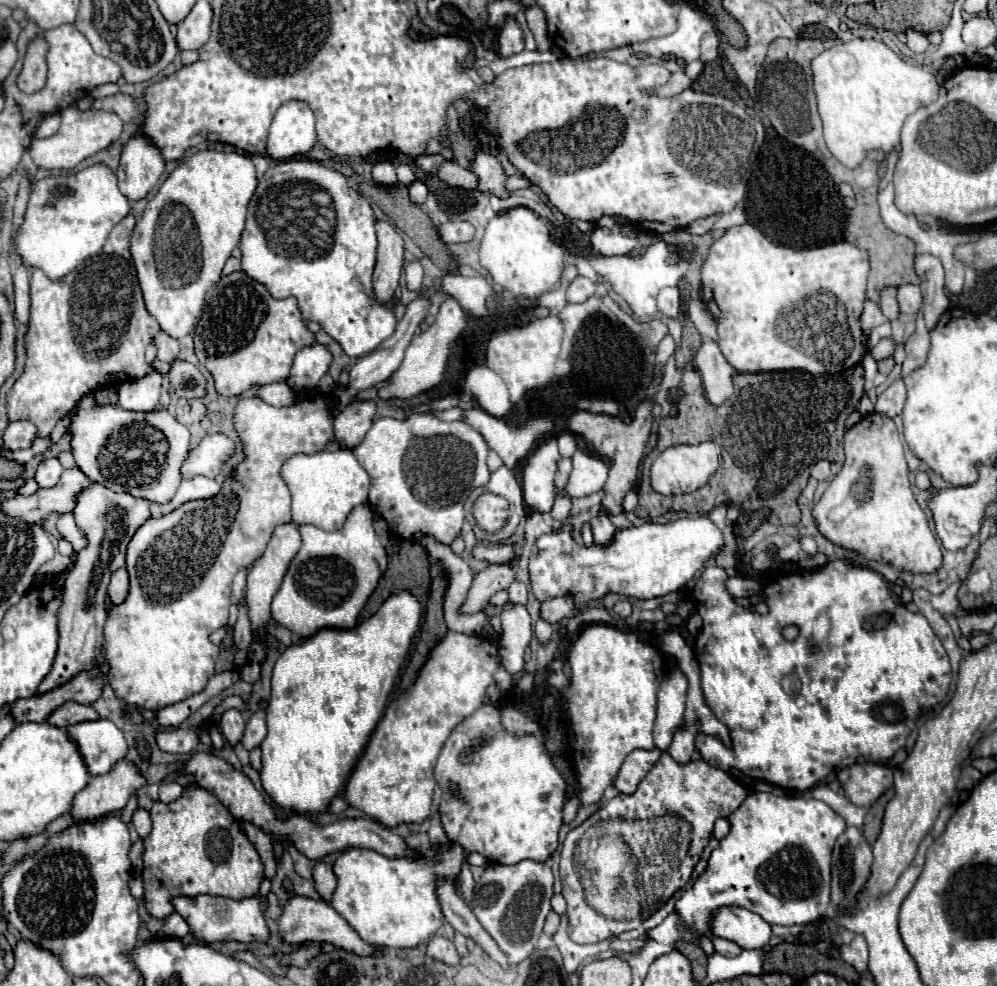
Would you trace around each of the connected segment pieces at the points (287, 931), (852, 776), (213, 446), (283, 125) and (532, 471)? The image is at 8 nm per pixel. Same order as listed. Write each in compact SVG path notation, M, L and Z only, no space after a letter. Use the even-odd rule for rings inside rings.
M292 894L290 900L286 902L284 914L278 920L278 934L280 934L280 940L286 944L302 944L306 940L316 940L316 942L328 942L356 956L372 956L378 952L378 946L364 942L360 934L354 928L350 928L350 924L330 904L320 900L310 900L298 894Z
M854 764L838 772L838 782L852 804L868 808L892 786L892 770L878 764Z
M222 432L206 434L198 446L188 450L188 456L180 468L182 478L190 480L198 474L206 478L216 478L222 464L234 456L234 440Z
M302 100L284 102L274 114L268 134L268 154L284 160L296 154L306 154L316 144L314 112Z
M556 438L544 440L524 462L524 480L522 492L524 502L532 510L550 510L554 502L554 476L560 454Z

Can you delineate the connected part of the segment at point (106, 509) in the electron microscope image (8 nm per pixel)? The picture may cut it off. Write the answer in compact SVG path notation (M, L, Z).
M92 482L90 488L78 492L72 514L76 526L86 536L86 546L84 550L78 552L74 568L66 572L62 606L56 614L60 636L58 650L50 674L38 686L40 694L66 684L78 672L92 670L98 658L102 656L104 646L102 626L106 622L106 588L112 572L124 566L124 554L132 534L150 518L150 502L144 498L134 498L128 492L114 492L98 482Z

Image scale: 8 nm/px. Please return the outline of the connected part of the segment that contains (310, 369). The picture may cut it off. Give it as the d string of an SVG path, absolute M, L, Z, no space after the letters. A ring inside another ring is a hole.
M322 344L300 350L294 358L290 376L286 380L288 386L294 388L296 392L314 390L318 380L328 372L330 360L332 360L332 354Z

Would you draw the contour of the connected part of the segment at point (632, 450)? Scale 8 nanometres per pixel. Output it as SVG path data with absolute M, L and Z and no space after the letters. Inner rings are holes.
M642 402L636 410L636 416L632 424L616 424L616 416L604 416L604 414L590 414L590 412L576 412L570 416L568 426L570 432L580 434L592 450L596 450L600 456L610 460L610 472L608 480L604 484L604 498L602 498L602 512L604 514L622 514L622 500L624 496L634 488L638 478L638 466L652 430L652 402Z

